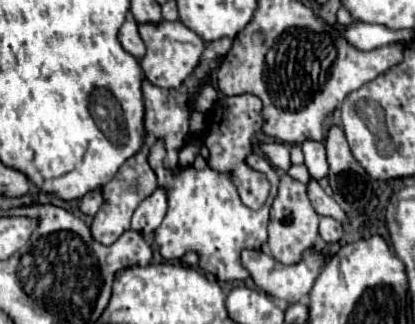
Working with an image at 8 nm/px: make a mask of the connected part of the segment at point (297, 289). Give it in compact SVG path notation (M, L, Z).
M317 248L309 250L305 256L303 256L303 262L299 264L293 264L293 266L285 266L281 262L277 262L275 258L271 258L269 254L261 252L261 250L243 250L241 252L241 260L243 260L243 266L249 270L251 278L255 280L255 284L265 290L269 296L273 298L279 298L279 300L287 300L289 304L295 304L295 302L301 302L307 298L307 294L311 292L313 284L315 284L315 278L319 276L321 272L321 266L323 266L323 256L319 254Z

